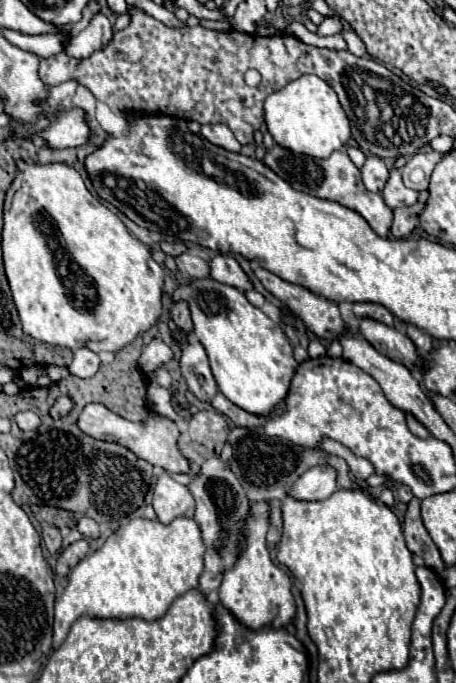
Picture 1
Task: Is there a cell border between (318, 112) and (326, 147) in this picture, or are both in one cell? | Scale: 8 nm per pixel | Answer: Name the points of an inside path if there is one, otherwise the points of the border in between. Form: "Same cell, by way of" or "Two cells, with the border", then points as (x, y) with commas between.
Same cell, by way of (327, 146)

